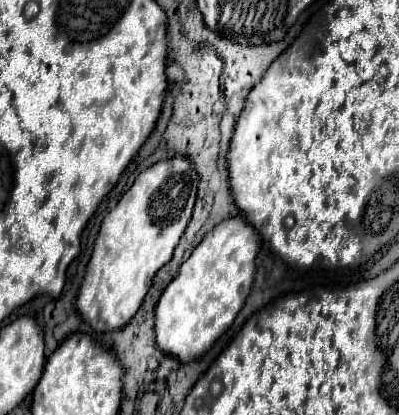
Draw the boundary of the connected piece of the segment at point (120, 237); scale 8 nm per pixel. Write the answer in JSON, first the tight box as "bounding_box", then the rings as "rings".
{"bounding_box":[76,158,198,332],"rings":[[[188,158],[162,160],[140,172],[116,208],[106,214],[76,298],[78,314],[96,332],[112,332],[132,320],[154,274],[172,258],[190,222],[196,186],[198,174]]]}

